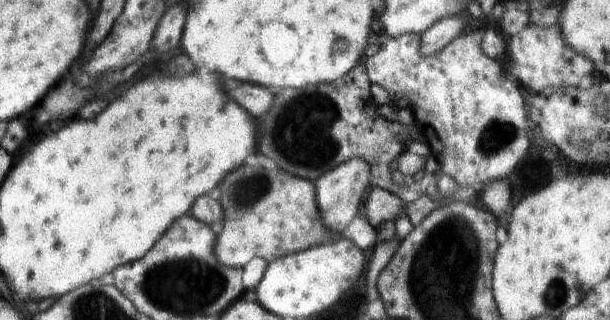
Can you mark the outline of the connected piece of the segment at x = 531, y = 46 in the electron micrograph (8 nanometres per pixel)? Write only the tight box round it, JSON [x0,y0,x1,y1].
[507,23,594,92]

